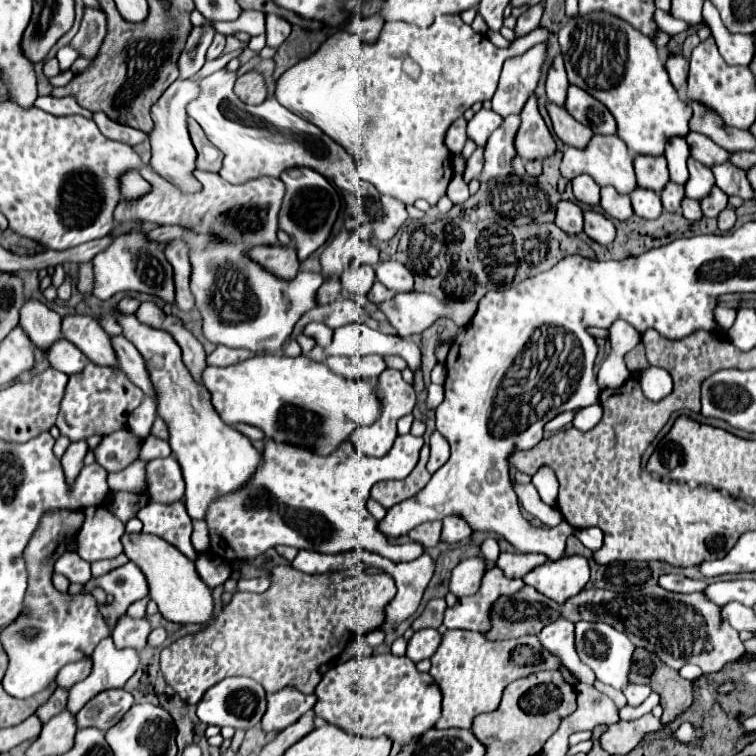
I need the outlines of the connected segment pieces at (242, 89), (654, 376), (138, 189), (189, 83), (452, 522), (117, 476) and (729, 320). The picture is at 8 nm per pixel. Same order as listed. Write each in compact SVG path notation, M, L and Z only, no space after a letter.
M250 71L242 77L236 79L234 85L234 93L248 105L258 105L266 99L266 85L264 85L264 77L258 71Z
M648 367L640 371L640 385L648 399L660 401L672 391L672 377L660 367Z
M138 169L124 171L120 175L120 201L134 201L150 193L150 183L140 175Z
M176 79L162 93L162 97L150 107L152 121L154 121L154 129L150 131L150 143L152 143L150 165L160 177L176 185L182 193L194 193L200 189L200 183L192 175L192 171L196 169L196 149L186 129L186 105L192 97L196 97L196 93L198 93L198 81Z
M448 515L448 517L444 517L442 523L444 523L442 539L448 543L458 543L458 541L468 539L472 535L470 525L460 515Z
M134 461L132 465L128 465L122 471L116 473L108 473L108 487L110 489L124 489L124 491L132 491L132 493L140 493L146 485L144 481L144 461Z
M714 307L714 321L722 331L728 331L736 319L736 309L726 309L726 307Z

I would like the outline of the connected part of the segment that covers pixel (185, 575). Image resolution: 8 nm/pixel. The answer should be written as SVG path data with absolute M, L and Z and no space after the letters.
M124 533L122 535L124 555L140 567L148 581L148 595L158 605L158 611L164 619L174 623L210 623L212 621L212 595L210 589L202 583L200 575L194 569L194 563L182 555L174 545L168 545L156 535L146 533Z

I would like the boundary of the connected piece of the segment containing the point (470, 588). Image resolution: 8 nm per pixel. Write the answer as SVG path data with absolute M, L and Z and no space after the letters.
M482 557L464 559L464 561L460 561L454 567L448 589L458 599L464 597L464 595L472 595L480 587L480 577L482 575L484 575L484 561L482 561Z

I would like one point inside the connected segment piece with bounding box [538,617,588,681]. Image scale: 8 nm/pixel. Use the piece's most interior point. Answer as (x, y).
(558, 637)

